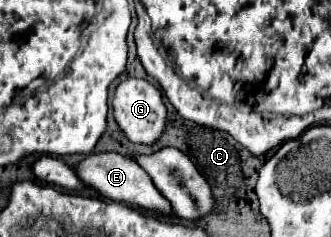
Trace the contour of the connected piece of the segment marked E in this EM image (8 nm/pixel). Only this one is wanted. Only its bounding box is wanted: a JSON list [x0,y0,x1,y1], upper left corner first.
[73,152,171,214]

